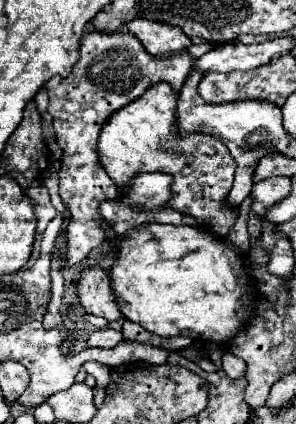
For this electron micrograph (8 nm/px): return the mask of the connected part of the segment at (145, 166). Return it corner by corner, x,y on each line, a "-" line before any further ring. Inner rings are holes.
156,84
148,88
140,100
134,100
108,118
98,140
100,162
122,192
128,192
132,180
142,172
172,174
170,208
196,218
198,228
226,240
238,218
238,208
230,208
226,204
228,192
234,184
236,162
230,156
230,150
216,136
202,132
180,136
176,126
176,98
178,96
170,84

